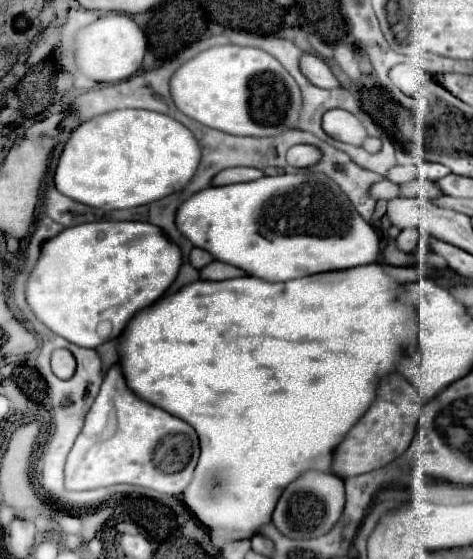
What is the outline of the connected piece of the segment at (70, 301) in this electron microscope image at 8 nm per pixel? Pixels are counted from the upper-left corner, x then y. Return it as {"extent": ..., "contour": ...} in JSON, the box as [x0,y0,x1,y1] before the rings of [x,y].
{"extent":[24,220,182,348],"contour":[[[94,220],[64,228],[60,234],[44,242],[36,266],[32,268],[24,296],[36,318],[54,334],[84,348],[96,348],[120,336],[134,312],[146,308],[174,282],[182,264],[180,248],[154,224],[148,222],[116,222]]]}

